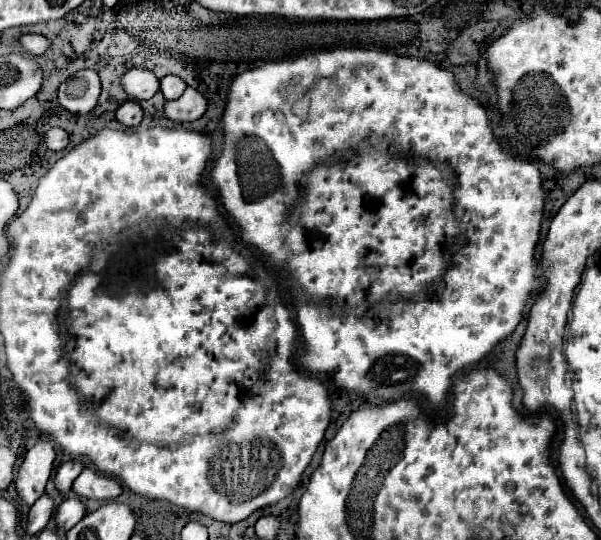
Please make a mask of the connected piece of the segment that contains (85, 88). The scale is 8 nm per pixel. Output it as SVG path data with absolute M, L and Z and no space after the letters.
M79 70L59 86L59 102L73 114L89 114L99 98L101 84L95 70Z

